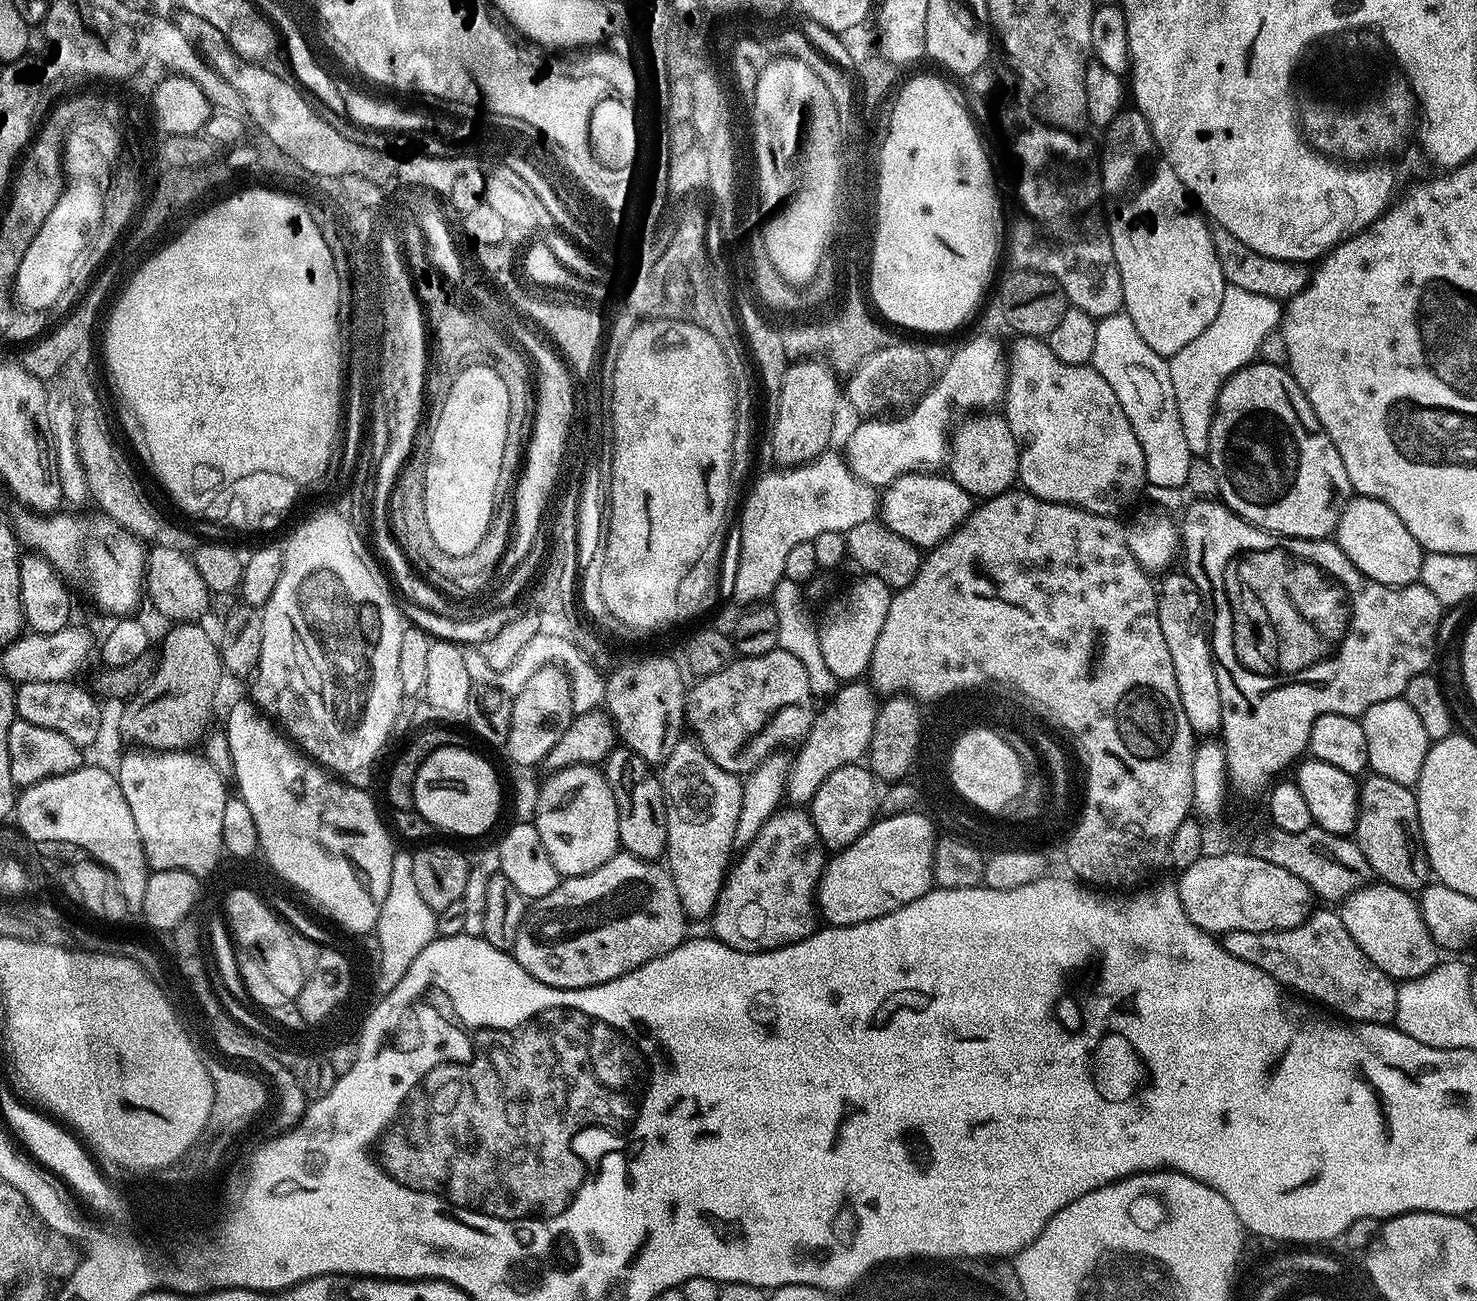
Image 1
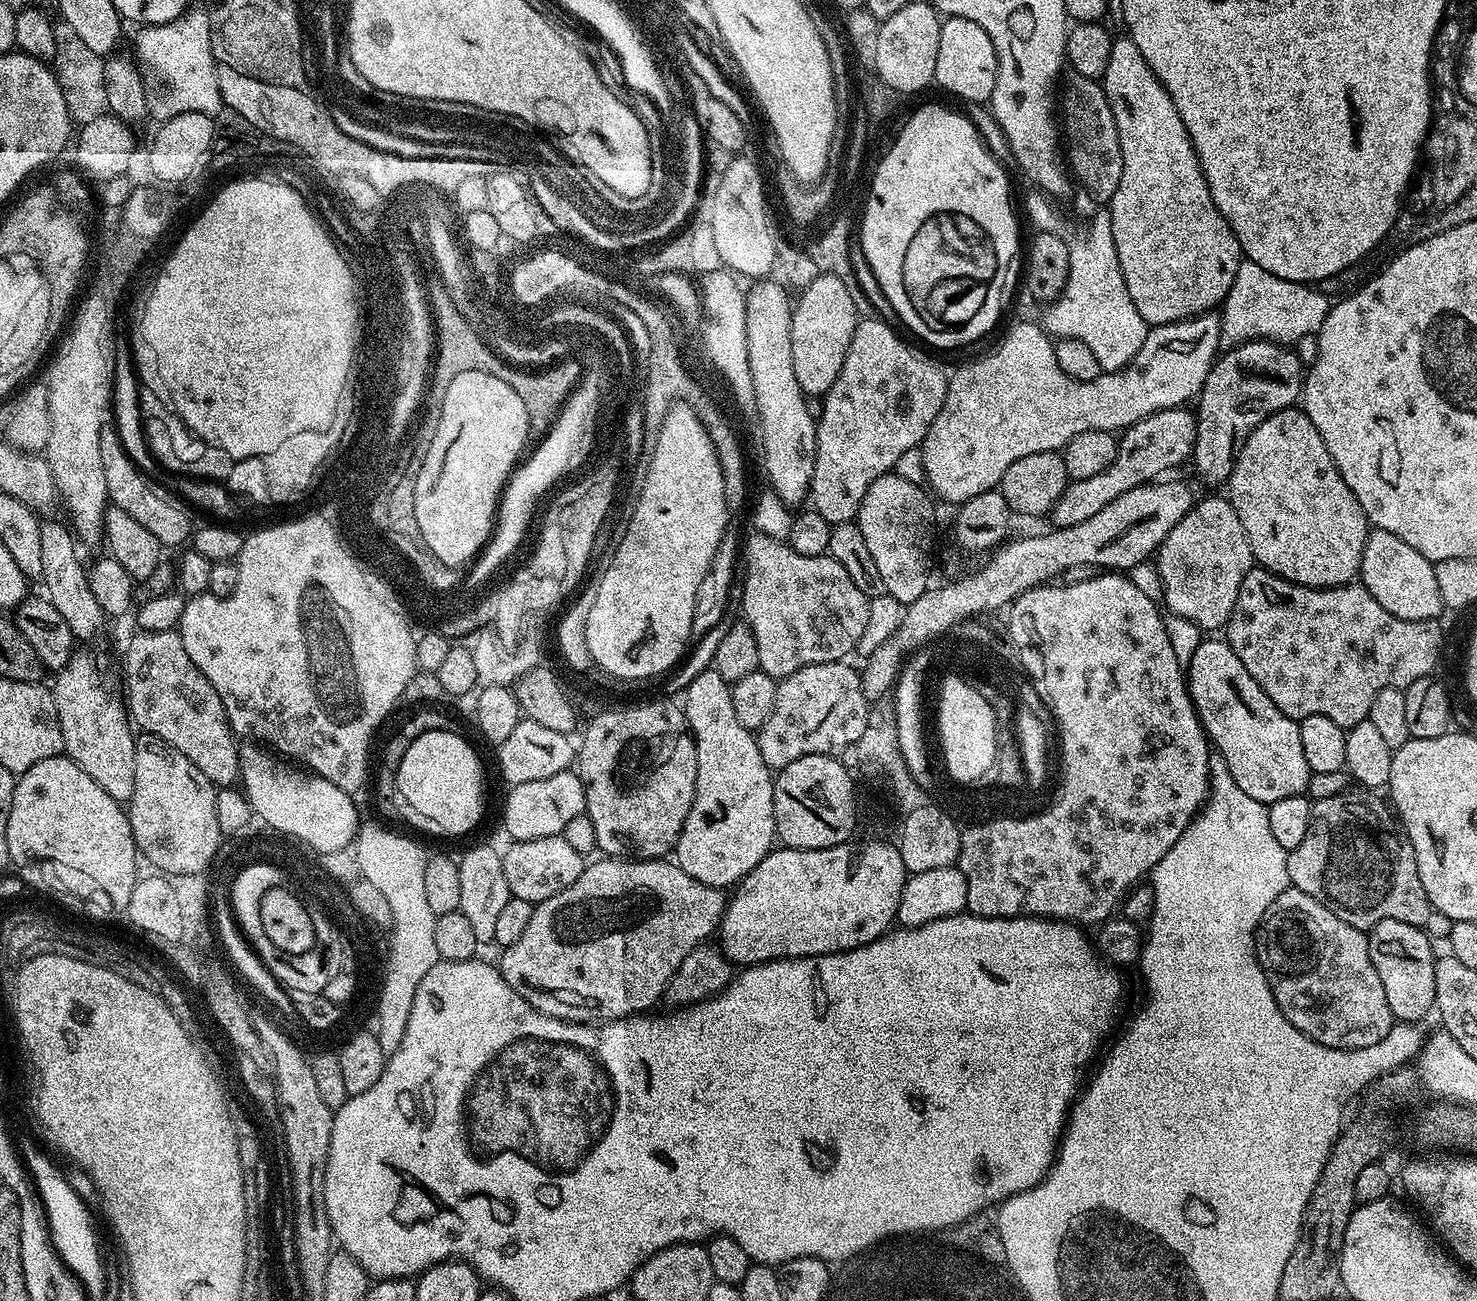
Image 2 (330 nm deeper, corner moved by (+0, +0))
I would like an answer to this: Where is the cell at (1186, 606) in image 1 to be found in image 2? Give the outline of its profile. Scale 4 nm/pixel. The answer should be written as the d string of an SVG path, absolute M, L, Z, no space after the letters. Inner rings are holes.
M1253 340L1246 344L1238 344L1232 347L1229 347L1217 359L1216 363L1212 365L1210 374L1206 378L1206 382L1200 388L1200 395L1198 397L1198 403L1200 403L1200 408L1195 409L1196 413L1196 441L1194 442L1194 450L1190 457L1190 464L1193 464L1196 467L1196 472L1205 480L1208 484L1220 484L1220 486L1227 485L1228 475L1232 472L1233 466L1236 464L1236 454L1239 452L1242 445L1246 442L1248 437L1257 426L1262 423L1266 418L1270 418L1270 414L1275 412L1281 412L1283 408L1291 408L1301 399L1302 396L1302 368L1300 372L1300 360L1298 357L1292 353L1292 350L1281 350L1277 345L1271 342L1265 342L1263 340Z

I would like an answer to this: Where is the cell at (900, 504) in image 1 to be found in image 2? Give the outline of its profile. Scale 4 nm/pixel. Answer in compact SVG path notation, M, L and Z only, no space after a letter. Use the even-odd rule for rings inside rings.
M1184 406L1167 408L1123 429L1116 445L1114 462L1110 462L1110 466L1102 470L1102 474L1094 474L1094 478L1072 480L1051 510L1051 523L1057 528L1078 526L1078 522L1086 522L1086 518L1094 518L1098 510L1110 506L1114 498L1122 498L1126 490L1134 490L1155 481L1165 475L1163 472L1167 468L1176 468L1183 460L1185 463L1191 457L1196 441L1196 413L1192 410L1187 412L1188 410Z

